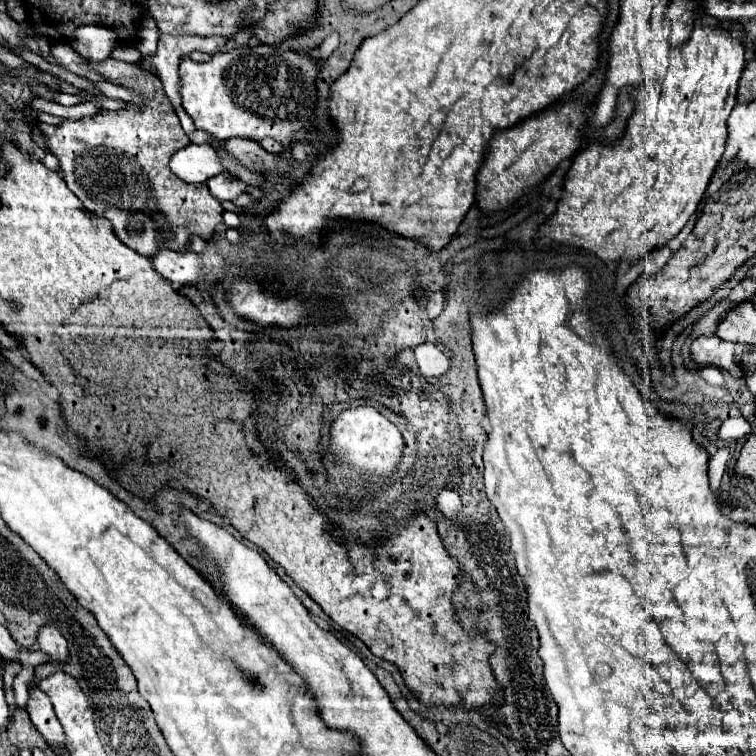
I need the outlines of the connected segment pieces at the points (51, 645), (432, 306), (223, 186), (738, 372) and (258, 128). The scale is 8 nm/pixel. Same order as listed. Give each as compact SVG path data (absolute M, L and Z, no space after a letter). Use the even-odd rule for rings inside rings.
M47 623L39 629L37 643L39 643L41 651L51 655L51 661L65 661L67 659L67 641L63 639L61 631L53 623Z
M437 291L437 293L433 293L429 299L427 299L427 315L431 317L431 319L435 319L441 311L443 311L443 307L445 307L445 293L443 291Z
M227 173L211 177L211 179L207 181L207 185L209 185L213 197L219 199L219 201L233 201L235 195L245 193L243 189L247 187L247 183L243 183L243 181L237 179L235 175L227 175Z
M697 337L691 343L691 361L699 367L717 367L729 371L731 377L743 379L743 365L735 353L733 343L727 343L719 337Z
M243 45L237 49L231 49L227 53L215 55L207 63L195 63L191 59L181 61L179 65L179 93L183 101L183 109L193 119L197 129L203 129L205 133L213 133L219 139L231 139L231 137L247 137L253 141L261 141L263 137L273 137L281 141L287 149L291 149L291 139L295 135L305 137L309 133L307 125L311 123L313 107L317 101L317 89L315 89L315 77L319 73L321 65L311 55L305 57L295 51L279 51L277 47L269 45Z

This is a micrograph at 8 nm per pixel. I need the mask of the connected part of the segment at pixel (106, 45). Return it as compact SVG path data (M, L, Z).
M85 25L75 29L75 39L69 45L85 59L103 61L111 57L111 51L117 47L117 39L111 29L99 25Z

